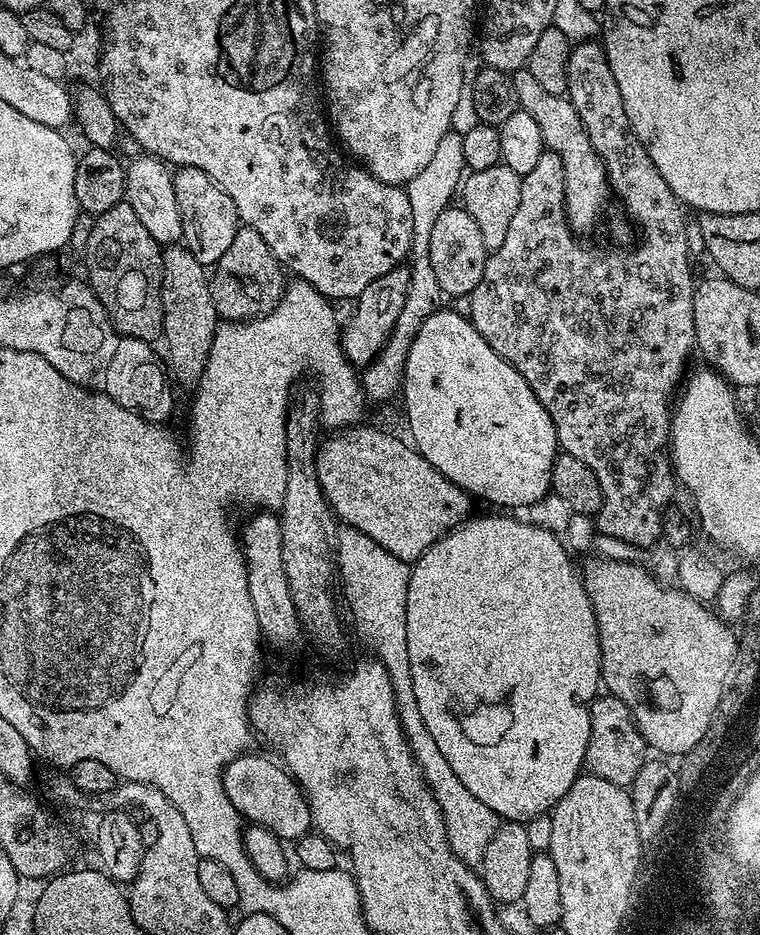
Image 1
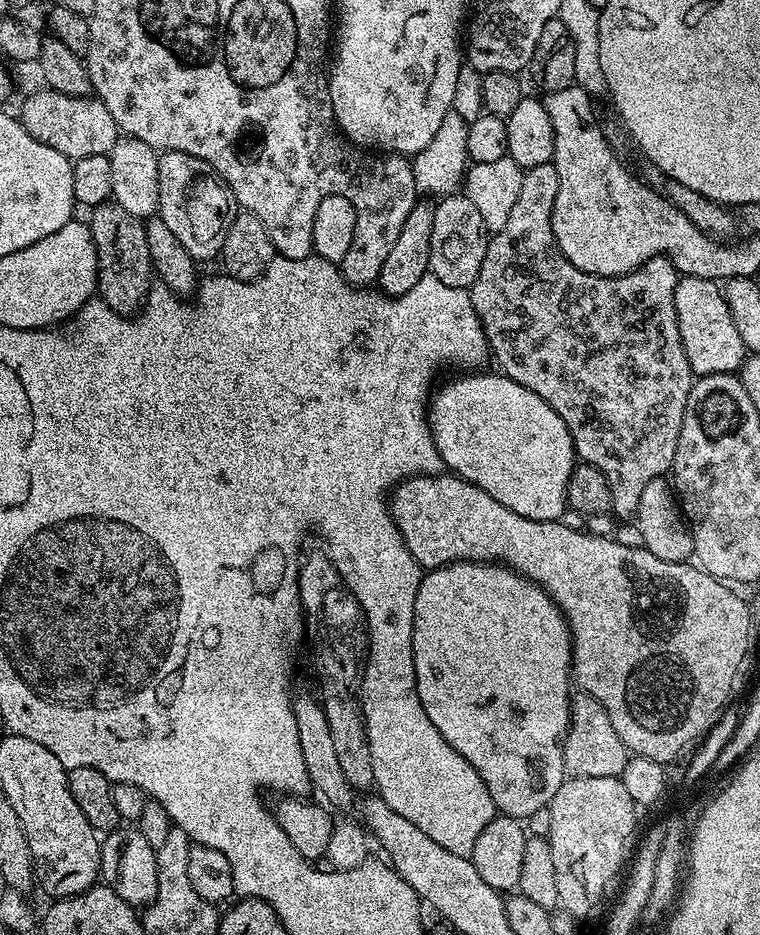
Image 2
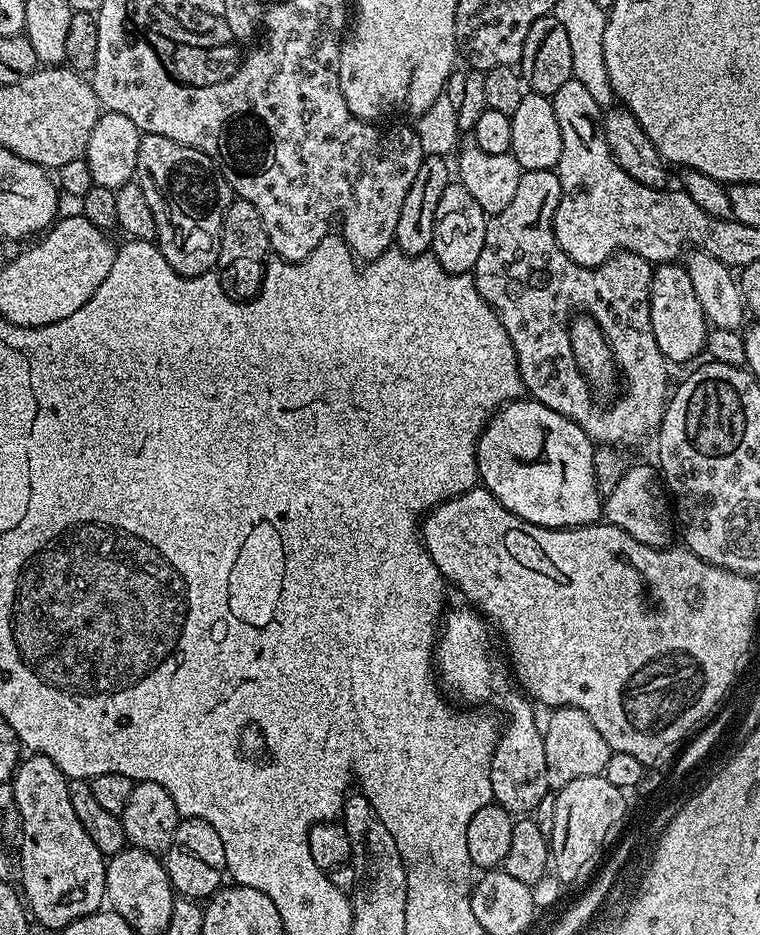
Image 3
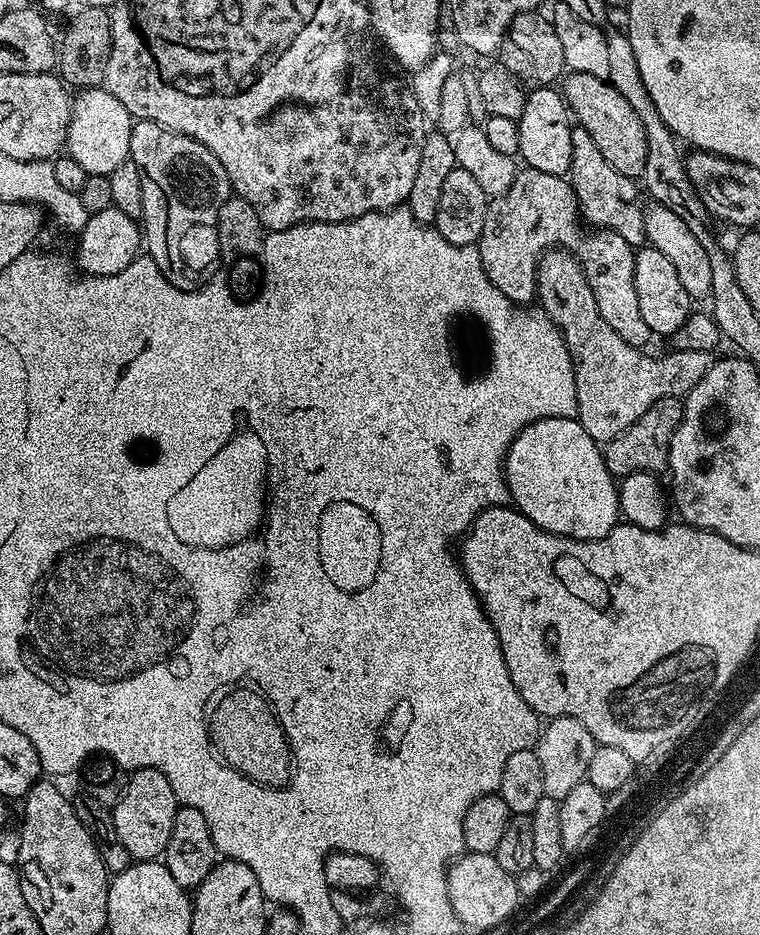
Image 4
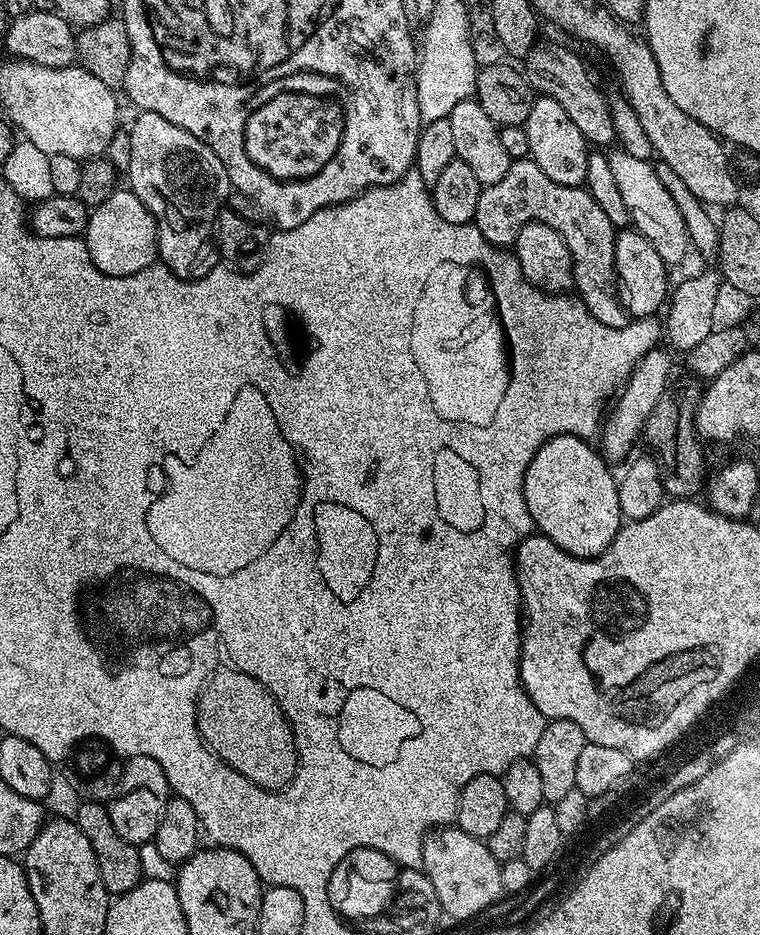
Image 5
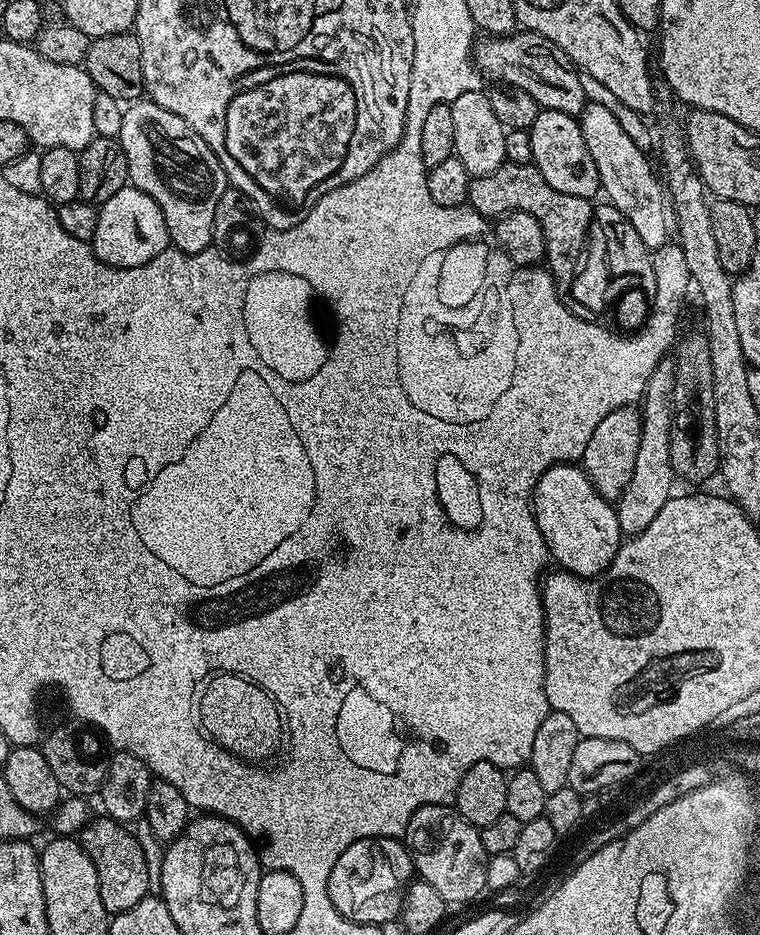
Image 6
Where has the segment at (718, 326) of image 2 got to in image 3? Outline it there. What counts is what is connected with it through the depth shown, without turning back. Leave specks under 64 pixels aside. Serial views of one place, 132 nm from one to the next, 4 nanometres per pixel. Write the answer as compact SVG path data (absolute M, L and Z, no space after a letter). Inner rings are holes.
M669 262L655 265L650 286L650 326L654 326L658 350L662 350L662 354L673 365L684 364L687 360L694 359L699 352L705 351L710 325L708 319L704 317L702 302L698 302L698 294L694 294L694 285L691 284L690 274L683 263Z

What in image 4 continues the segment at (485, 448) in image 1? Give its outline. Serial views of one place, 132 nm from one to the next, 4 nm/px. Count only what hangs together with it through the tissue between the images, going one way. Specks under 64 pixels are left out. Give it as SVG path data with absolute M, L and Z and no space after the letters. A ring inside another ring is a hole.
M542 418L538 422L526 425L516 435L511 446L508 447L508 457L504 459L504 481L508 484L508 494L511 503L515 505L521 514L534 521L542 530L553 532L559 536L569 536L571 540L597 540L602 538L606 534L610 534L610 530L616 527L622 516L618 484L612 472L606 466L601 445L594 438L590 438L590 434L586 434L586 430L580 425L579 420L575 418Z

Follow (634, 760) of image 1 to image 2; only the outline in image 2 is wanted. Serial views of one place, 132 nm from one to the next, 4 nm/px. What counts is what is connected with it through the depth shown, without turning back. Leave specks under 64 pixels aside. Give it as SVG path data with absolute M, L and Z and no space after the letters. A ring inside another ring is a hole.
M577 691L572 696L572 711L568 722L568 733L563 738L564 771L569 777L585 776L586 778L619 778L629 758L629 750L618 738L610 714L590 694Z

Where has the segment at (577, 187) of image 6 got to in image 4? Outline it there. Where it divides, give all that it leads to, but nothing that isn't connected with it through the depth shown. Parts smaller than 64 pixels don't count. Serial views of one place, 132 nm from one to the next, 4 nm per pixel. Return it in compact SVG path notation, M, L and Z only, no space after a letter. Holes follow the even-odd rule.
M536 86L526 98L526 110L522 110L518 121L519 159L542 174L567 177L572 170L573 117L561 93L552 86Z

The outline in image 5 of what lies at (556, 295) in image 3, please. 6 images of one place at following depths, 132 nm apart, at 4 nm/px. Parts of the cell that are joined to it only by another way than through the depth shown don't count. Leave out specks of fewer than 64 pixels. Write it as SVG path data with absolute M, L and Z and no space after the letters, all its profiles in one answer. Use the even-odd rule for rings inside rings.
M530 158L527 160L514 160L510 170L506 170L499 182L485 184L481 187L480 197L478 198L478 208L476 210L476 219L474 221L475 231L484 240L489 240L492 246L512 246L515 245L518 230L524 224L530 222L542 222L562 236L570 254L572 255L572 279L574 281L575 291L578 293L578 299L588 313L594 318L603 320L606 326L621 328L630 323L630 317L627 310L620 304L620 298L614 284L614 242L618 231L617 225L606 218L602 206L594 202L594 198L588 193L587 187L581 186L562 186L558 182L553 182L551 178L546 178L542 170Z

